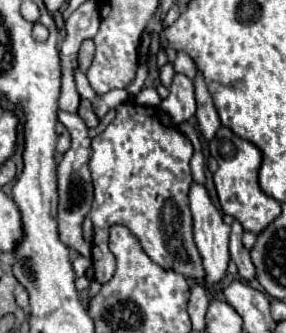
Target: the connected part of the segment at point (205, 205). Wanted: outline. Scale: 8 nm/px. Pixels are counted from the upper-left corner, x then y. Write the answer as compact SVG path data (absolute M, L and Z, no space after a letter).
M191 183L191 191L189 191L189 205L191 205L191 213L193 213L193 233L195 233L195 245L203 257L203 267L205 267L205 285L207 289L213 293L221 279L227 273L227 263L229 263L229 231L231 227L225 225L223 215L217 211L217 207L213 205L205 185L201 183Z

